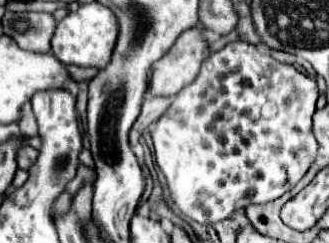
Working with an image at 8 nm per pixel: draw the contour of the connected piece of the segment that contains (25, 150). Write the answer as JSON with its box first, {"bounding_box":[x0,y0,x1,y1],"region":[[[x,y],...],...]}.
{"bounding_box":[18,145,38,171],"region":[[[26,145],[26,147],[22,147],[20,153],[18,153],[18,167],[28,171],[36,159],[38,159],[38,151],[32,149],[30,145]]]}

